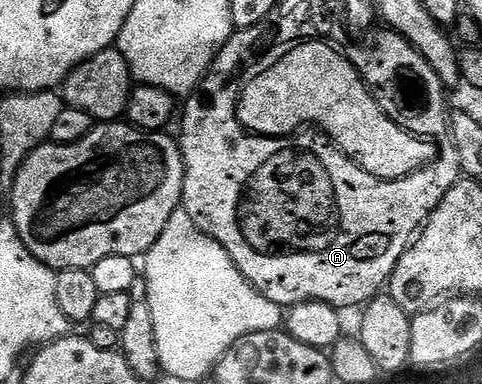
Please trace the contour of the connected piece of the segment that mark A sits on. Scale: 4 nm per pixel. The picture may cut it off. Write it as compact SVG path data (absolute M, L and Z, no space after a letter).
M212 68L203 76L199 87L186 97L187 109L184 112L182 109L181 112L183 125L180 126L179 132L177 131L179 148L183 152L182 211L187 212L189 218L193 218L193 222L205 235L212 236L224 248L233 258L237 268L241 270L243 277L260 294L284 309L290 310L296 304L304 304L314 300L322 304L332 304L337 310L355 307L358 309L360 306L366 306L374 296L380 295L388 287L397 262L401 262L407 249L415 243L421 229L426 225L428 218L435 213L437 206L445 198L445 194L449 194L449 190L453 190L453 186L458 184L463 176L461 154L457 154L455 141L450 138L444 139L444 144L438 145L435 160L426 164L421 170L417 170L405 178L379 180L361 166L353 163L328 136L318 130L300 130L290 136L256 136L254 132L247 131L240 122L238 102L237 89L233 88L221 74L215 74Z

